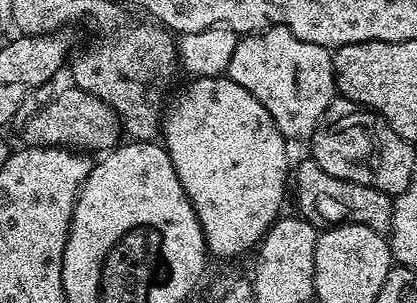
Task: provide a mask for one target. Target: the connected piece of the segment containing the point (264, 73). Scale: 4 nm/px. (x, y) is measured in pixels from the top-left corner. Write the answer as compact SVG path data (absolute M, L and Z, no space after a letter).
M281 27L243 36L232 54L228 76L260 99L283 137L291 142L313 138L324 111L336 100L331 50L296 39L292 31Z

